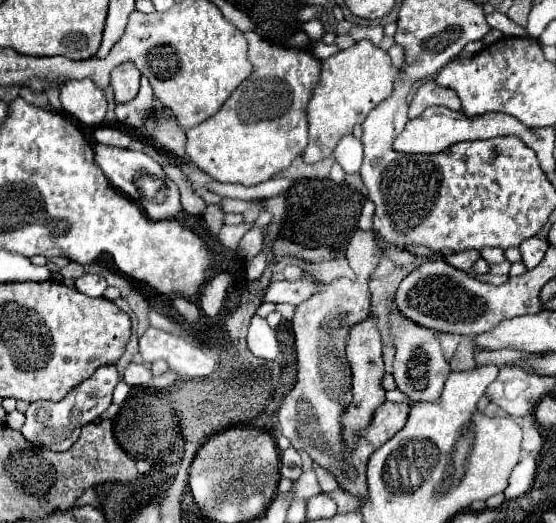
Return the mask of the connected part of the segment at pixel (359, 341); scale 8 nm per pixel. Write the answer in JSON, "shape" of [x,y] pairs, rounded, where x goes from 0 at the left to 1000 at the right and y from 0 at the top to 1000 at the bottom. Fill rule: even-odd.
{"shape":[[[664,600],[653,616],[635,620],[624,642],[624,692],[635,707],[635,769],[617,792],[617,830],[624,849],[638,845],[642,822],[656,822],[667,807],[667,795],[682,772],[692,769],[692,746],[685,742],[685,719],[692,715],[689,681],[685,681],[685,642],[678,631],[678,608]]]}

